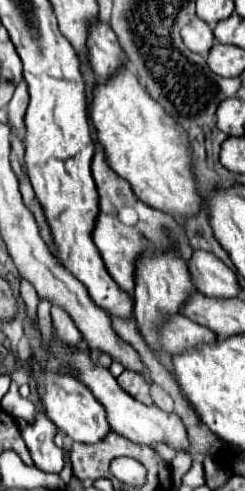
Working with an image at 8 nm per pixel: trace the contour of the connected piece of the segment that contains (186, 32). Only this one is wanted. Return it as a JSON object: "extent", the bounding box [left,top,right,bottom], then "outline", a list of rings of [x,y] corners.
{"extent":[181,18,215,56],"outline":[[[193,18],[187,26],[183,26],[181,28],[181,38],[183,38],[183,44],[191,52],[197,52],[197,54],[203,54],[203,56],[209,54],[213,42],[215,42],[213,30],[201,18]]]}

